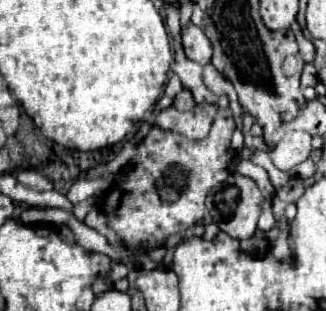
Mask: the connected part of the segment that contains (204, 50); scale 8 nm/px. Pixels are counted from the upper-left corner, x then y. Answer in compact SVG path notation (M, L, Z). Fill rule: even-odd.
M188 24L184 30L182 30L182 36L180 36L180 44L184 48L184 52L188 54L190 60L206 66L212 58L212 46L208 42L208 38L204 36L204 32L192 24Z

